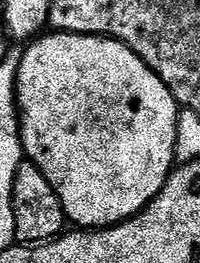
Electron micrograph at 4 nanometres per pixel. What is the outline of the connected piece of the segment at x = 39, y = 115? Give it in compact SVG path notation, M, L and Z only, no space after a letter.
M48 32L37 37L29 46L32 47L21 53L20 67L16 77L16 108L20 115L20 142L24 145L25 159L35 164L42 172L42 176L50 180L50 184L58 192L58 200L62 200L64 217L73 227L117 226L118 223L125 222L127 218L133 218L135 214L148 207L148 202L154 200L158 192L162 192L169 174L174 169L176 125L180 119L181 107L176 105L174 96L168 91L163 80L131 48L115 42L113 38L99 38L93 34Z

